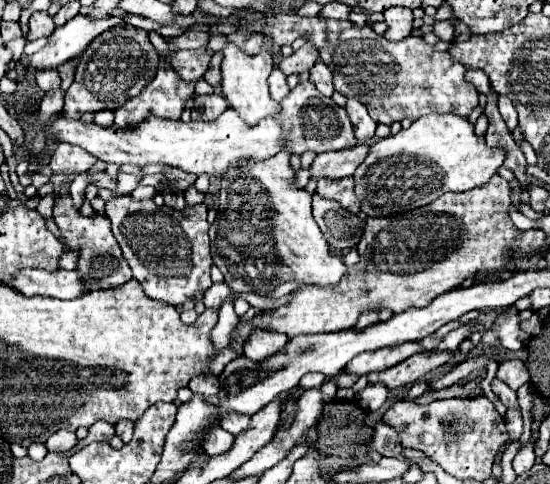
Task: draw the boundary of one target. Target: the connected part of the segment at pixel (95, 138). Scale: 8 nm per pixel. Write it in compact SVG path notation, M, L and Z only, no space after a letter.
M300 82L284 100L282 112L276 118L262 120L258 126L242 124L236 112L226 110L218 120L204 122L204 120L168 120L150 116L136 126L116 128L116 126L98 126L94 122L82 120L68 120L62 112L50 122L48 126L52 138L56 142L66 142L84 148L92 156L102 162L116 162L116 164L132 164L132 166L148 166L148 164L162 164L180 168L190 174L214 174L222 176L228 170L232 160L266 160L276 152L288 148L292 154L304 154L312 150L316 154L352 148L358 144L354 136L352 122L344 108L336 106L332 98L320 96L312 82Z

